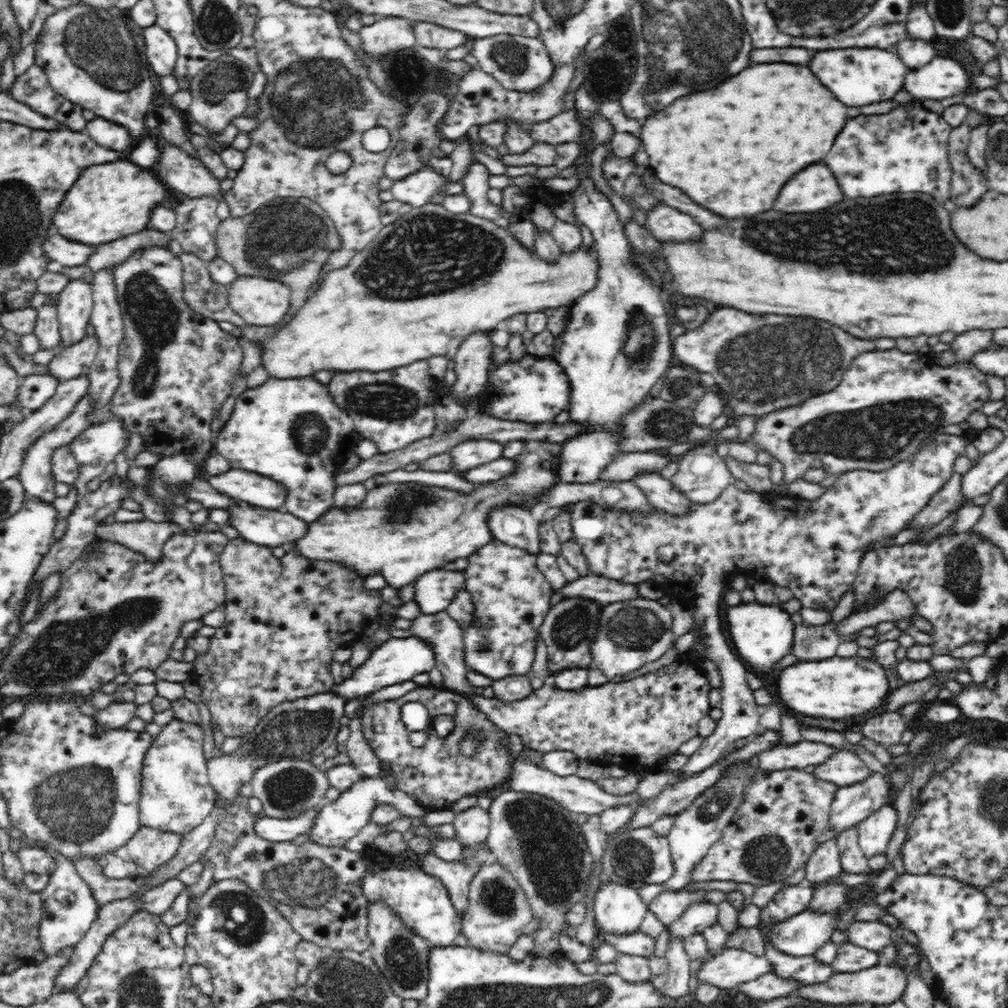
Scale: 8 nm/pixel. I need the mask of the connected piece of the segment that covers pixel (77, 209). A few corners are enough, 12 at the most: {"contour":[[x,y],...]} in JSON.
{"contour":[[130,162],[88,166],[51,224],[104,244],[149,228],[168,191]]}

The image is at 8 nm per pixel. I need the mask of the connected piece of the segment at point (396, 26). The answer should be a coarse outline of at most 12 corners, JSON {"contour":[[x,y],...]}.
{"contour":[[381,16],[359,31],[363,50],[380,62],[415,43],[415,21]]}

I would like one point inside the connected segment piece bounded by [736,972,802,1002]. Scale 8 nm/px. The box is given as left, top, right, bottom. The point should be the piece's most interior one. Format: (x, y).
(768, 986)

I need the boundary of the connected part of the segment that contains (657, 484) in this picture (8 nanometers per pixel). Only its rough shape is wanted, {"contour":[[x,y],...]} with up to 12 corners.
{"contour":[[658,471],[631,482],[668,513],[686,514],[692,502]]}

